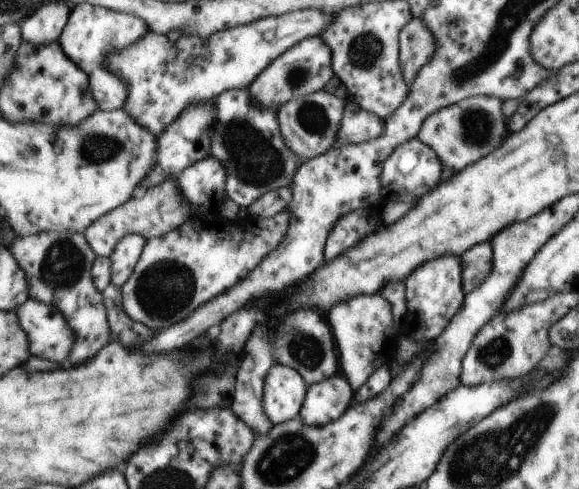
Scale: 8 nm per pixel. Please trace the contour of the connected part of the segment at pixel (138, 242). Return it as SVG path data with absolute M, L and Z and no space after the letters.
M143 234L127 235L119 243L115 253L111 256L114 266L114 282L117 287L123 288L131 281L137 265L142 260L143 253L146 252L147 244L148 239L143 237Z

